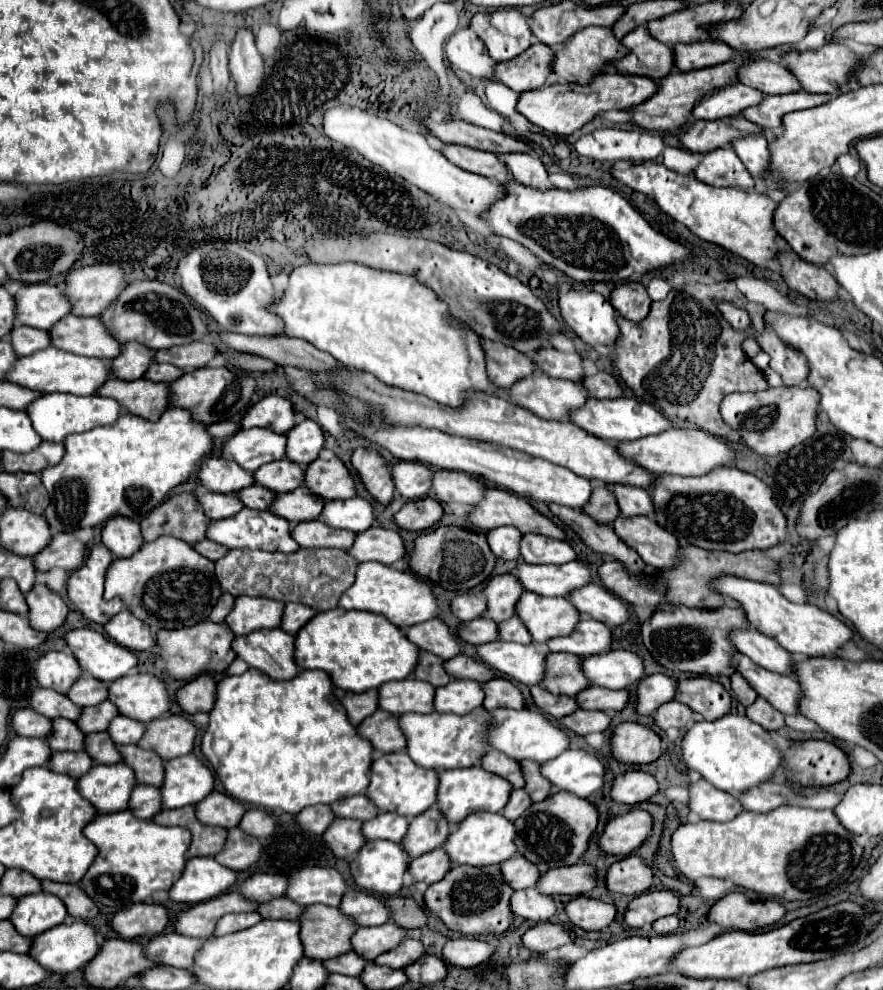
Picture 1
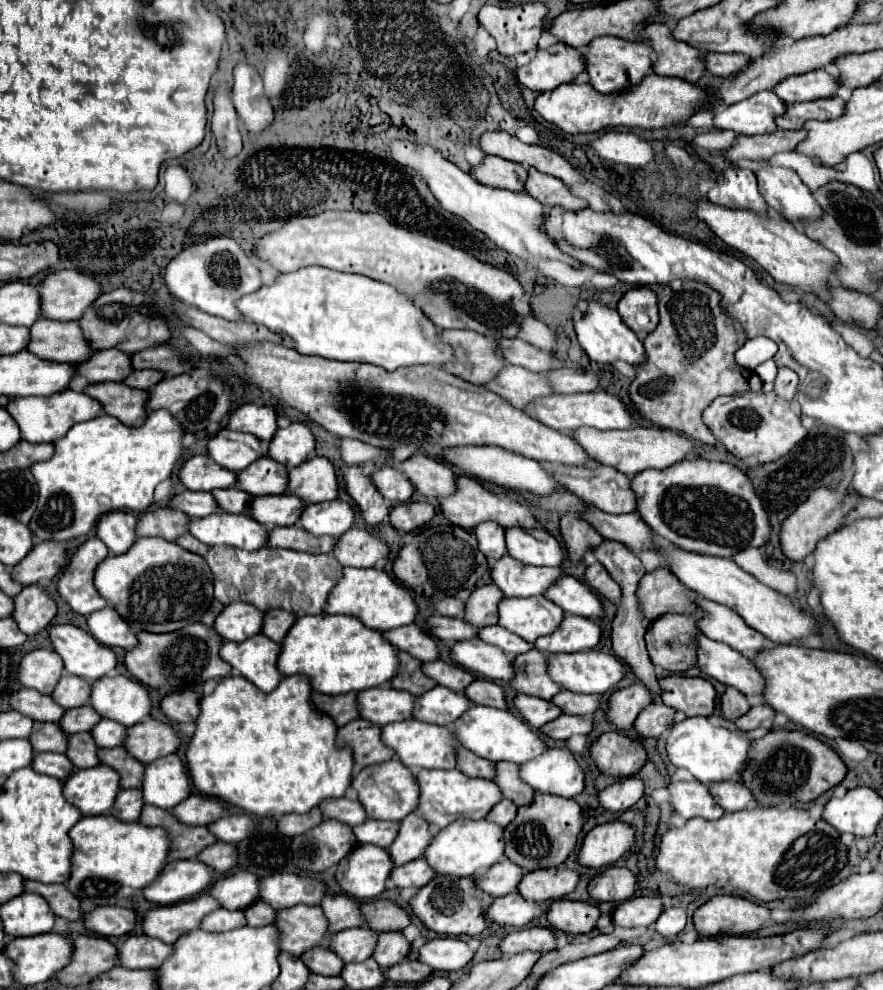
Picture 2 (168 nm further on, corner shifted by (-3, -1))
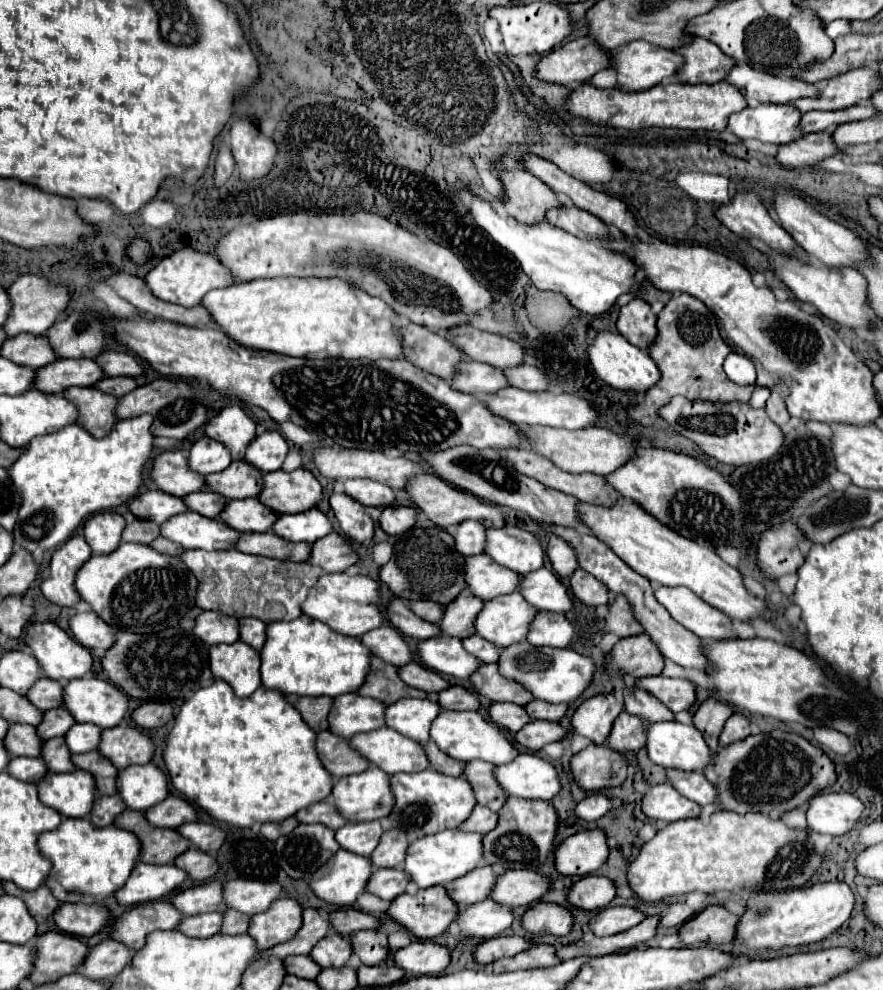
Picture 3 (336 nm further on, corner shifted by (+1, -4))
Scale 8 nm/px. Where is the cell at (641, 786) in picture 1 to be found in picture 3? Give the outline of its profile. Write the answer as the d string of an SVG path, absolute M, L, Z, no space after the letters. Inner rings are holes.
M590 794L586 796L578 806L576 806L576 814L588 822L602 818L608 810L614 808L614 800L606 794Z

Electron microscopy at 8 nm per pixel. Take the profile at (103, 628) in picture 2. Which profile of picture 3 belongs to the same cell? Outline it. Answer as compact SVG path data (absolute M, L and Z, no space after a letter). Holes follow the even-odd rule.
M96 612L76 614L70 620L70 630L74 640L90 650L108 650L116 642L114 630Z

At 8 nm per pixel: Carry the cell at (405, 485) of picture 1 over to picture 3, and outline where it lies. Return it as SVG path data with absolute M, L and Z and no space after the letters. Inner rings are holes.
M360 478L360 480L346 480L344 482L344 492L358 500L364 506L392 506L396 500L396 494L390 486L380 484L370 478Z

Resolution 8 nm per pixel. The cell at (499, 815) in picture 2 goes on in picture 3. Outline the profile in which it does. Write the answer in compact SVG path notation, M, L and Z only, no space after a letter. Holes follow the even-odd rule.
M476 806L470 820L466 820L466 824L462 824L460 828L466 828L468 832L482 832L488 834L490 830L494 830L498 824L498 816L496 812L492 812L486 806Z

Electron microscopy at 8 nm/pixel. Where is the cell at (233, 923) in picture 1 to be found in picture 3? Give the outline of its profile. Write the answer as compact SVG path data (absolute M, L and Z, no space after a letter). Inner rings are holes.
M218 912L198 914L198 916L186 916L186 920L182 920L182 924L178 926L178 930L182 934L186 934L186 936L210 938L210 936L214 936L214 934L220 932L222 920L224 920L224 916L218 914Z

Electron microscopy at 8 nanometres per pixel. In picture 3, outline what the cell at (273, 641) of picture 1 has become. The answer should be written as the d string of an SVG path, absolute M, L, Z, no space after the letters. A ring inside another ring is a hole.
M242 640L210 646L210 668L214 678L226 680L240 698L248 698L262 686L260 652Z

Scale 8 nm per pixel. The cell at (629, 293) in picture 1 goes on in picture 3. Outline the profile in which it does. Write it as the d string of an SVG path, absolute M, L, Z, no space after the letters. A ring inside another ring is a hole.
M632 298L620 308L616 328L630 344L646 350L656 338L656 314L650 310L648 302Z

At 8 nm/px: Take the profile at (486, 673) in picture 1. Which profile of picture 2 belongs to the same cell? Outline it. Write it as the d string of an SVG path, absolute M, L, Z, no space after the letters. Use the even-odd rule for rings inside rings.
M444 661L422 663L422 673L426 673L426 677L434 679L438 685L448 687L448 689L452 689L456 693L462 693L462 689L466 689L476 679L466 669L462 669L462 667L454 665L454 663L444 663Z

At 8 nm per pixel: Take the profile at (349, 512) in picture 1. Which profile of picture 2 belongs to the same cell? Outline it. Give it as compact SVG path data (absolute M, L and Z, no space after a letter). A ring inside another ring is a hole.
M334 499L328 503L308 505L302 511L302 521L298 521L298 527L314 535L340 537L354 525L354 515L356 513L348 503Z

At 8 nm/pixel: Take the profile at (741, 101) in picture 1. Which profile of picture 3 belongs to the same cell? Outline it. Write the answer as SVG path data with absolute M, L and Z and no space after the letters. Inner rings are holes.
M754 104L754 106L746 106L744 110L732 114L728 118L728 130L738 136L738 138L756 138L760 142L770 142L770 144L788 144L796 138L802 136L802 132L798 132L798 120L800 120L800 112L792 106L792 104Z

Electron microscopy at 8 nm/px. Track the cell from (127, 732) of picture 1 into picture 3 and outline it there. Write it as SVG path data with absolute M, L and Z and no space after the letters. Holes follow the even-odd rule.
M74 724L74 728L70 728L64 738L72 754L90 752L98 748L102 740L102 728L96 728L96 724Z

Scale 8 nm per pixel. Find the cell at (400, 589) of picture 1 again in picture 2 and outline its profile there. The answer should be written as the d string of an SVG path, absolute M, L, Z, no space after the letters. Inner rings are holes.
M344 567L342 577L334 585L334 589L328 593L324 613L350 615L374 631L388 631L388 629L412 623L418 613L418 607L414 599L410 597L410 593L400 583L390 579L386 571Z

